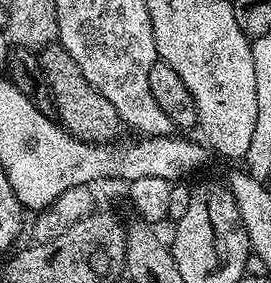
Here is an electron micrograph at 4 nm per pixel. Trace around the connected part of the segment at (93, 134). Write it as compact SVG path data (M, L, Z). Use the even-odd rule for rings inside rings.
M58 43L47 45L39 50L38 60L45 81L52 92L52 101L55 105L55 116L59 124L63 125L69 133L80 137L84 141L93 143L112 143L117 140L122 122L118 111L102 96L94 86L82 75L82 67L70 59L70 55Z

